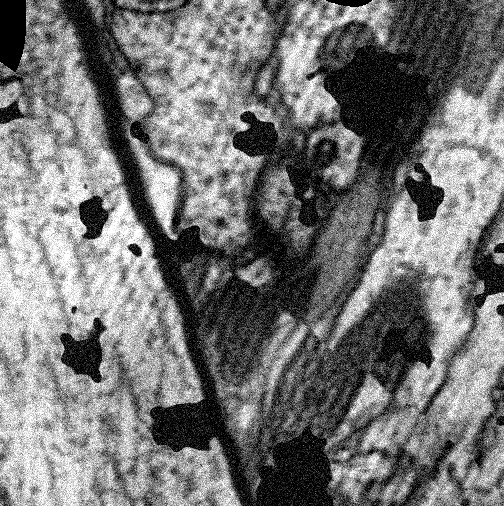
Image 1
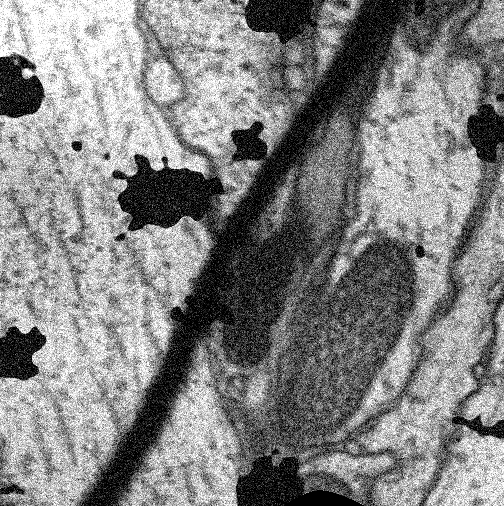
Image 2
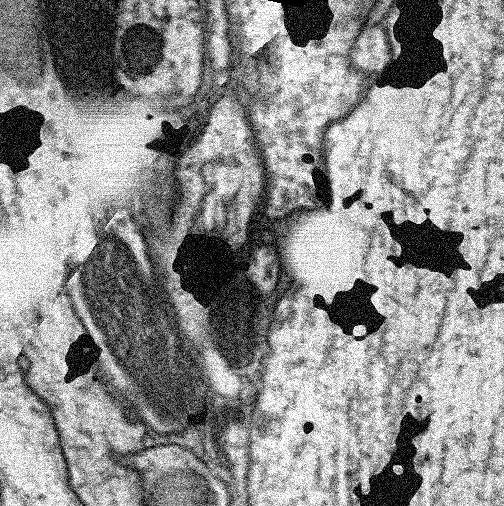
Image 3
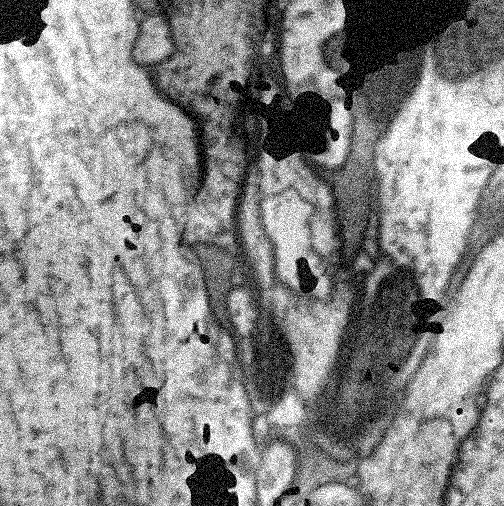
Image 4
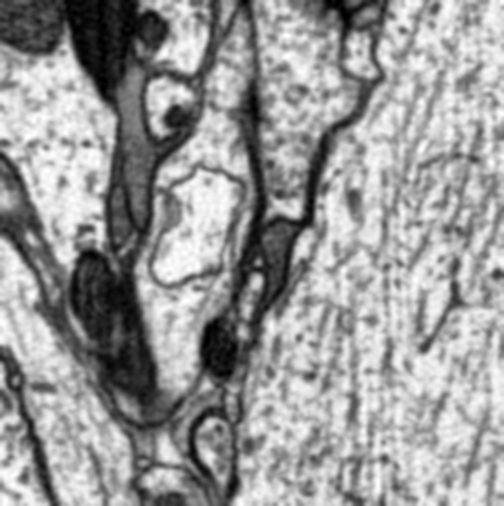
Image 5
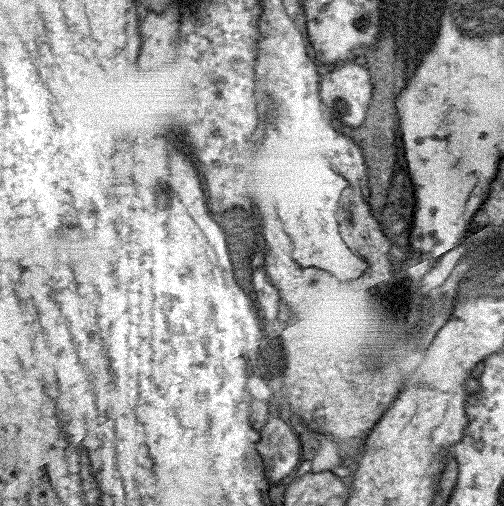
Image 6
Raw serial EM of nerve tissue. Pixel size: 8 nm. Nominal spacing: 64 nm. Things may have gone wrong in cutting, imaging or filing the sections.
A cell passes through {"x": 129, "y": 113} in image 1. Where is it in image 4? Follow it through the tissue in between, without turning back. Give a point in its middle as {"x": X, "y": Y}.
{"x": 155, "y": 44}

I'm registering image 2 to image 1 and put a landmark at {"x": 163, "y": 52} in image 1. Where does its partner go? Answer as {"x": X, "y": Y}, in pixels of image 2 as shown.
{"x": 196, "y": 42}

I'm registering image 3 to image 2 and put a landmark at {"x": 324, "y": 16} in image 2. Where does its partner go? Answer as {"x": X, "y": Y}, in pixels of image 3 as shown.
{"x": 195, "y": 15}

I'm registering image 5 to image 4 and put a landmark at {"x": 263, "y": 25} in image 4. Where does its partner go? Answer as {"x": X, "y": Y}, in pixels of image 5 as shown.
{"x": 250, "y": 46}

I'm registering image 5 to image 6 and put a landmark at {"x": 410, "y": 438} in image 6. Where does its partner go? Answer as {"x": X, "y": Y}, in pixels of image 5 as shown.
{"x": 80, "y": 430}

